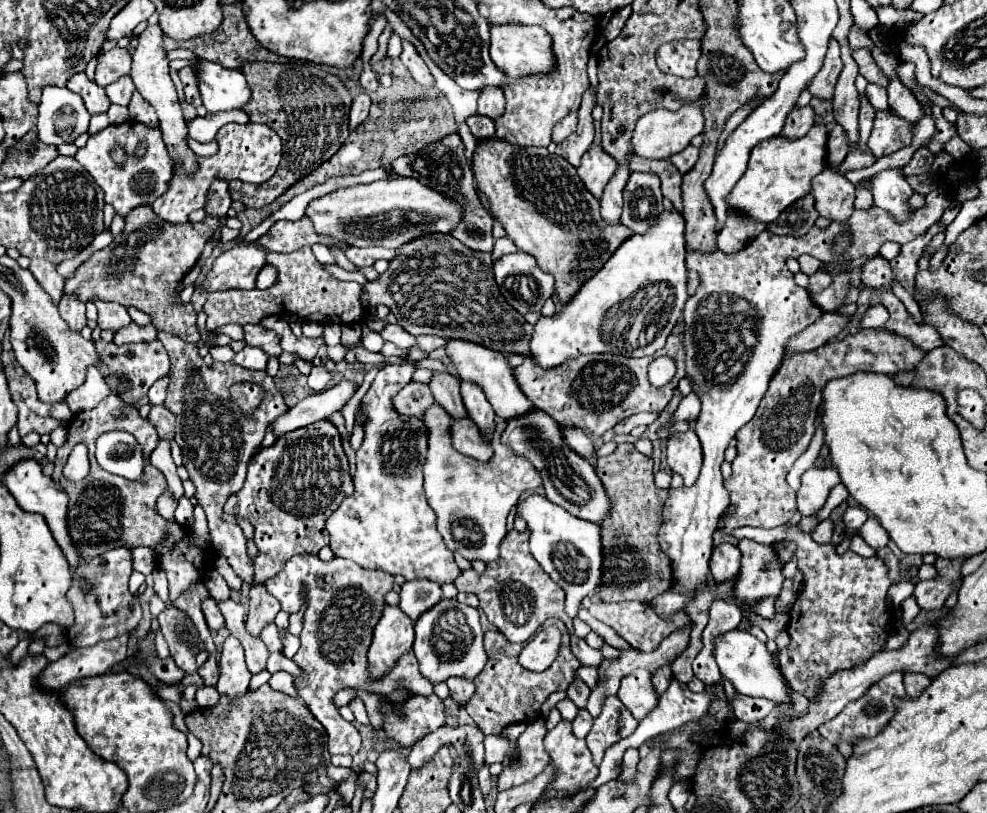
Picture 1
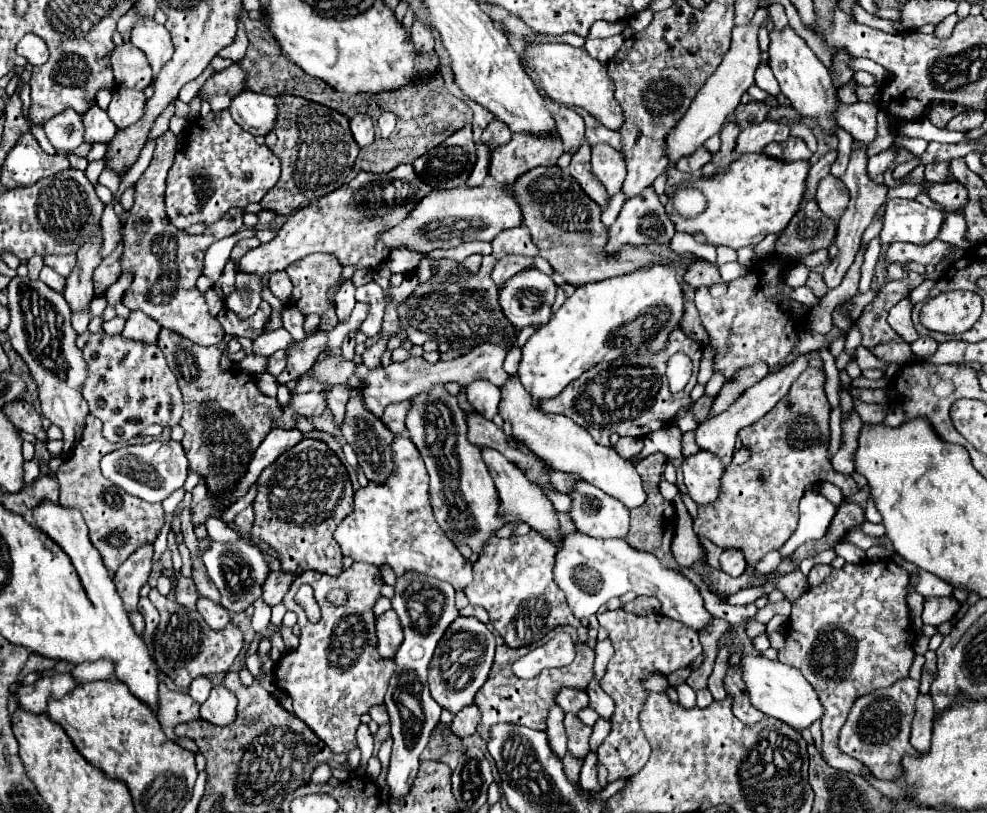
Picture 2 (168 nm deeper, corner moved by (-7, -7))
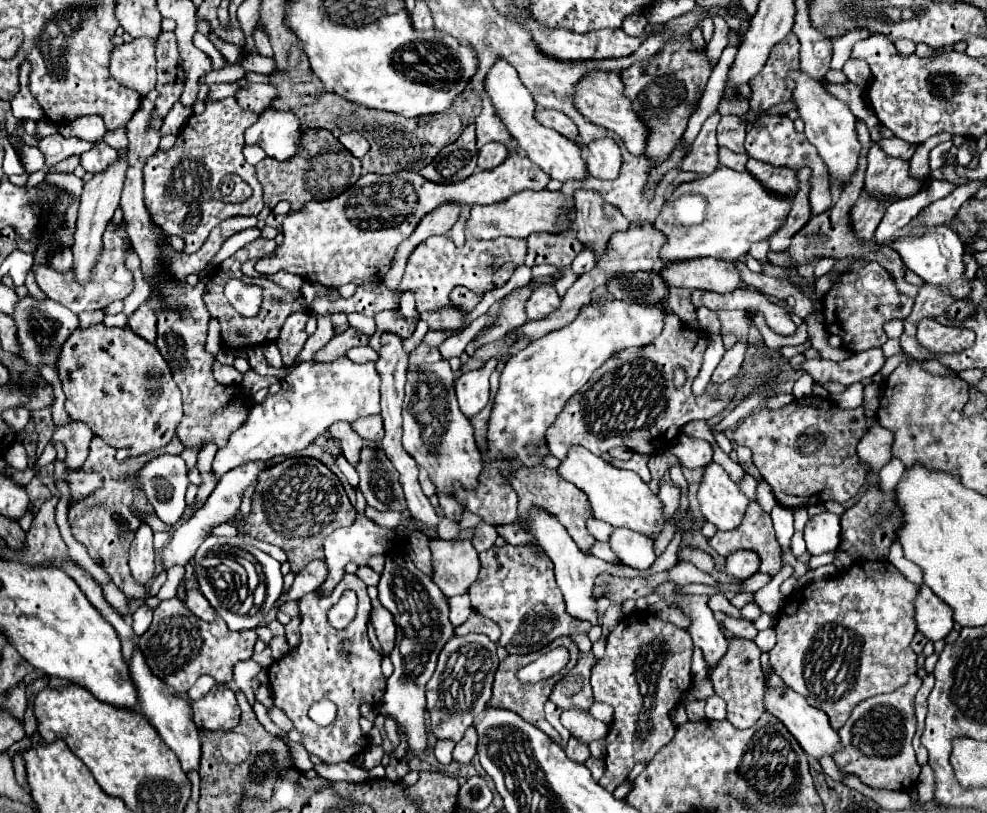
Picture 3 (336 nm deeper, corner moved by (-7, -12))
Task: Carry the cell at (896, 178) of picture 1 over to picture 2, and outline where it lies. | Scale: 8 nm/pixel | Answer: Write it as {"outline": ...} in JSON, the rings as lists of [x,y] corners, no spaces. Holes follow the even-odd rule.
{"outline":[[[891,200],[885,212],[881,242],[911,242],[923,246],[939,236],[945,214],[911,200]]]}

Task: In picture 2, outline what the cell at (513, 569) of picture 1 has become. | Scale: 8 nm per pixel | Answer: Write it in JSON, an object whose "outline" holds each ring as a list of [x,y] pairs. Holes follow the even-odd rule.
{"outline":[[[533,530],[517,538],[491,538],[489,546],[473,564],[473,582],[465,588],[469,604],[487,610],[493,628],[507,646],[521,648],[545,638],[553,628],[571,624],[579,632],[579,640],[587,640],[587,628],[573,616],[553,578],[553,562],[557,548]]]}

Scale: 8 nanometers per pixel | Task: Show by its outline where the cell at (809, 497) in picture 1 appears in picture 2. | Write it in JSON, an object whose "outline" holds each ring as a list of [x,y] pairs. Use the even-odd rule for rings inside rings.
{"outline":[[[807,492],[801,498],[799,504],[799,526],[793,532],[793,536],[785,542],[785,546],[781,548],[781,558],[787,558],[791,552],[795,552],[803,542],[809,540],[819,540],[827,534],[827,528],[835,516],[835,506],[819,492]]]}

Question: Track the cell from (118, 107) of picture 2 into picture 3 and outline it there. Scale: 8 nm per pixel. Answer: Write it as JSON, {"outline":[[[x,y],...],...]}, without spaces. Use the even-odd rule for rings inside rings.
{"outline":[[[117,127],[113,131],[109,131],[105,137],[105,143],[109,143],[111,147],[115,147],[117,151],[121,151],[121,147],[127,147],[127,127]]]}

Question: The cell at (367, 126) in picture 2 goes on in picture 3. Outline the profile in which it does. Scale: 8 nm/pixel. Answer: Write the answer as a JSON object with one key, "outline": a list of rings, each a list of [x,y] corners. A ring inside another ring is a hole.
{"outline":[[[359,131],[343,133],[343,135],[339,137],[339,141],[341,141],[357,159],[363,159],[363,155],[369,151],[369,141],[367,141]]]}

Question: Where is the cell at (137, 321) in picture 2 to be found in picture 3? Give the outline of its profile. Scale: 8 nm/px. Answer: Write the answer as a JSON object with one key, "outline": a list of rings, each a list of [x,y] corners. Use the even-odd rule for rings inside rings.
{"outline":[[[143,303],[127,321],[127,327],[149,343],[155,343],[155,325],[157,325],[157,319],[153,311],[149,311],[147,303]]]}

